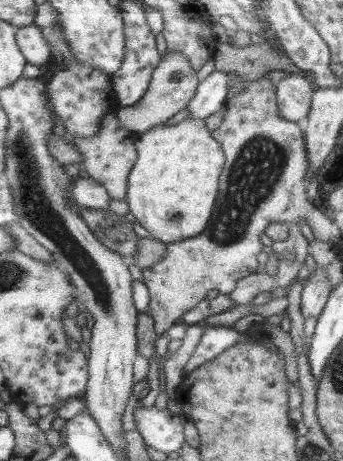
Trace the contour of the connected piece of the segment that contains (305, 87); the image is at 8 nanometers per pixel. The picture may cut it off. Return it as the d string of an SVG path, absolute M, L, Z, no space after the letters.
M290 74L275 86L276 103L283 118L299 122L308 116L314 91L309 79Z

